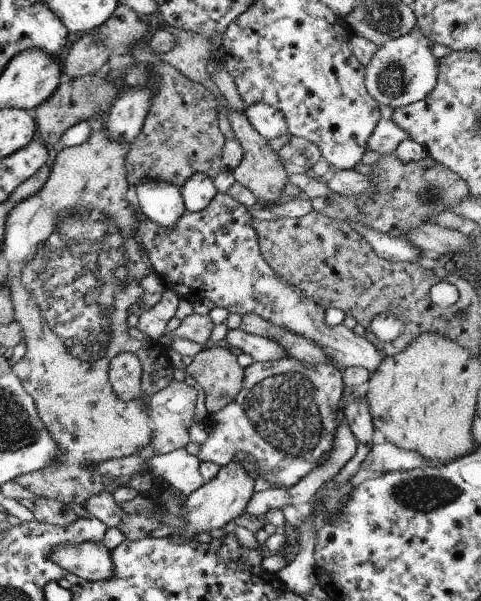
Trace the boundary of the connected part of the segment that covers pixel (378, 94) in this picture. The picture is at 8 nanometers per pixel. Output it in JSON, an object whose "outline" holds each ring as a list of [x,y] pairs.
{"outline":[[[417,28],[401,37],[378,45],[378,50],[365,66],[363,85],[370,98],[391,109],[422,100],[432,90],[437,77],[437,58],[430,54],[432,43]]]}

